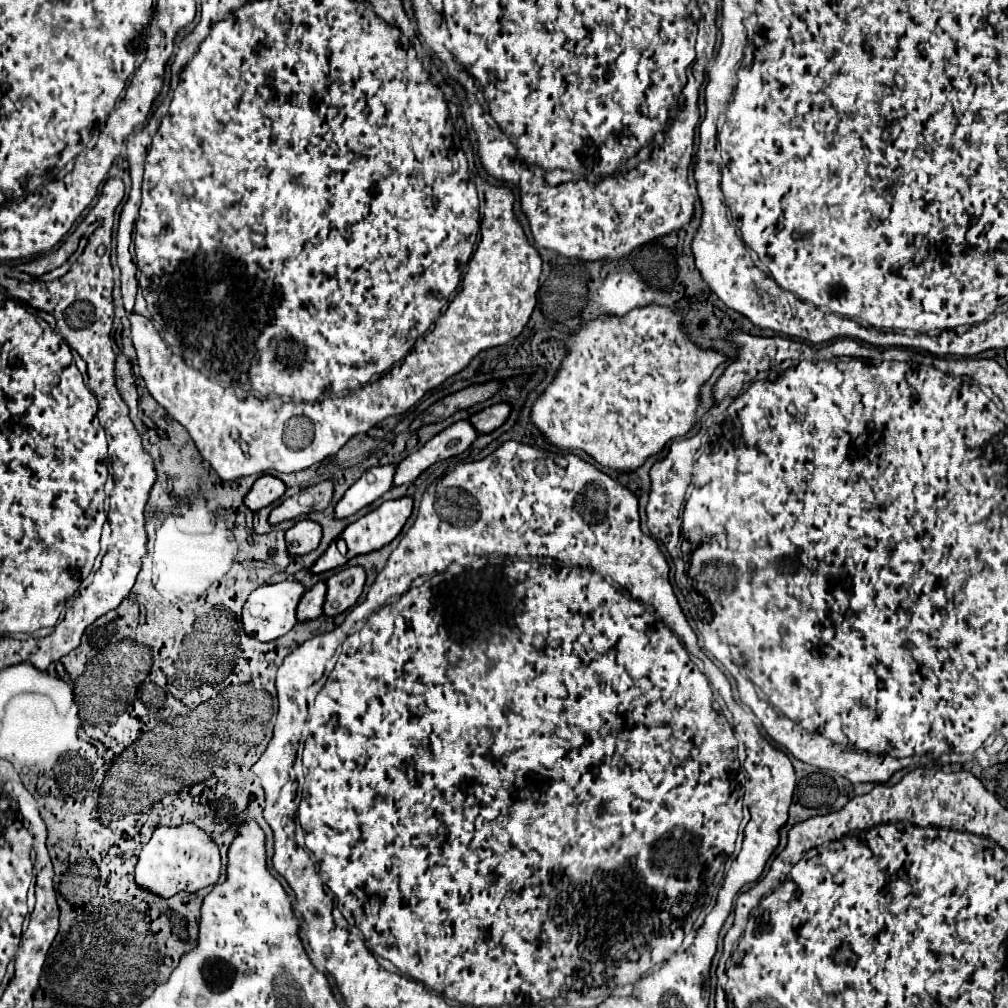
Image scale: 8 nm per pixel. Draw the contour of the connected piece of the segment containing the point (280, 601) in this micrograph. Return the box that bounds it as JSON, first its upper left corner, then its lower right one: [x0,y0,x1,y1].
[242,581,304,643]

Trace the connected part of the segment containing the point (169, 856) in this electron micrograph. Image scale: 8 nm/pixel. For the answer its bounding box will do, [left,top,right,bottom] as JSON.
[134,823,220,899]

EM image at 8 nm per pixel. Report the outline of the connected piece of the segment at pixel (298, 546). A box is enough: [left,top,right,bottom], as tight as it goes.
[284,519,322,555]

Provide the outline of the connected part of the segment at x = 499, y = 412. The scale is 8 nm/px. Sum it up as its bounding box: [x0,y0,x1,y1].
[468,403,510,435]

